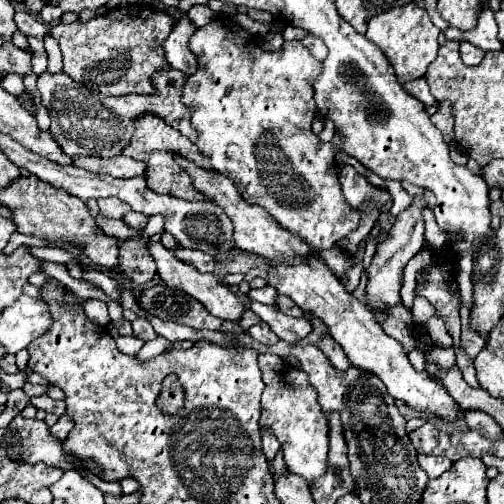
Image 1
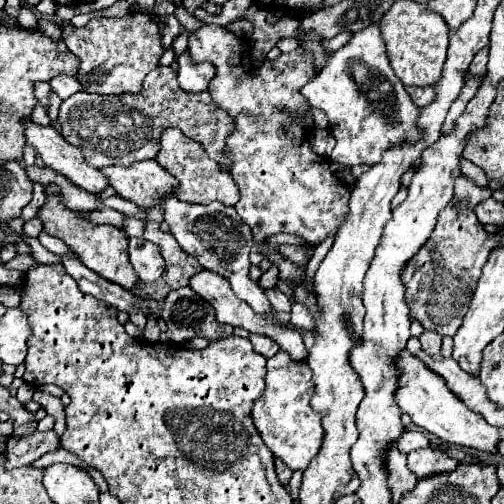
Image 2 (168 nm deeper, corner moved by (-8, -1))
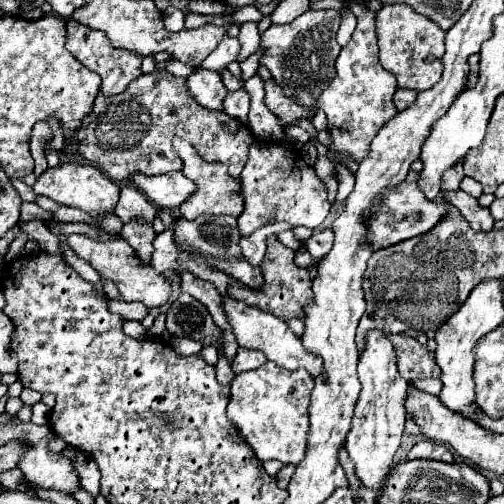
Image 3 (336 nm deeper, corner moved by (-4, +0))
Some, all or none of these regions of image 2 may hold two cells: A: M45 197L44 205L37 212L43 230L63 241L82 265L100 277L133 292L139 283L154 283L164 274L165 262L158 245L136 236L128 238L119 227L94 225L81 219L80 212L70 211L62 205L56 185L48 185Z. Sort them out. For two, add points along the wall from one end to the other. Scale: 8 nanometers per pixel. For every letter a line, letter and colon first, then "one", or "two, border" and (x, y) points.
A: two, border (129, 238), (128, 259), (141, 281)

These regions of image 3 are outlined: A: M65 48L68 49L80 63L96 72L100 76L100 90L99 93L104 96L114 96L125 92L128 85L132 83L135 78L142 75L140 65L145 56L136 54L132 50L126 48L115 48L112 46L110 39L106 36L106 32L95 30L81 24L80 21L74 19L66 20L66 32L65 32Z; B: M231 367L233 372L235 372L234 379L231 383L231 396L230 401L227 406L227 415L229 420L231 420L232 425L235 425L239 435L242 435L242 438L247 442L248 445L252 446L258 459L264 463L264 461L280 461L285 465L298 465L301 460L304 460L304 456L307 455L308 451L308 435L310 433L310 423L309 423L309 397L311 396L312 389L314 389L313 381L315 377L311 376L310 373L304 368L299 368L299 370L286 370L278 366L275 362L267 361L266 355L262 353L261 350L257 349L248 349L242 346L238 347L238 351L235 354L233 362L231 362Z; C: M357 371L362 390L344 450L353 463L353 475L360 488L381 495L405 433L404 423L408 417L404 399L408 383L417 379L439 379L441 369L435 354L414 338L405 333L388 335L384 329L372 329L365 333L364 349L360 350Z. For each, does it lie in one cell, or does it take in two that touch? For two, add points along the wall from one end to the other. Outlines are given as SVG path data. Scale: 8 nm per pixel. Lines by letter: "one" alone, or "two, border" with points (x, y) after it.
A: one
B: two, border (266, 361), (258, 367), (236, 374)
C: two, border (389, 335), (394, 345), (399, 373), (409, 382)

